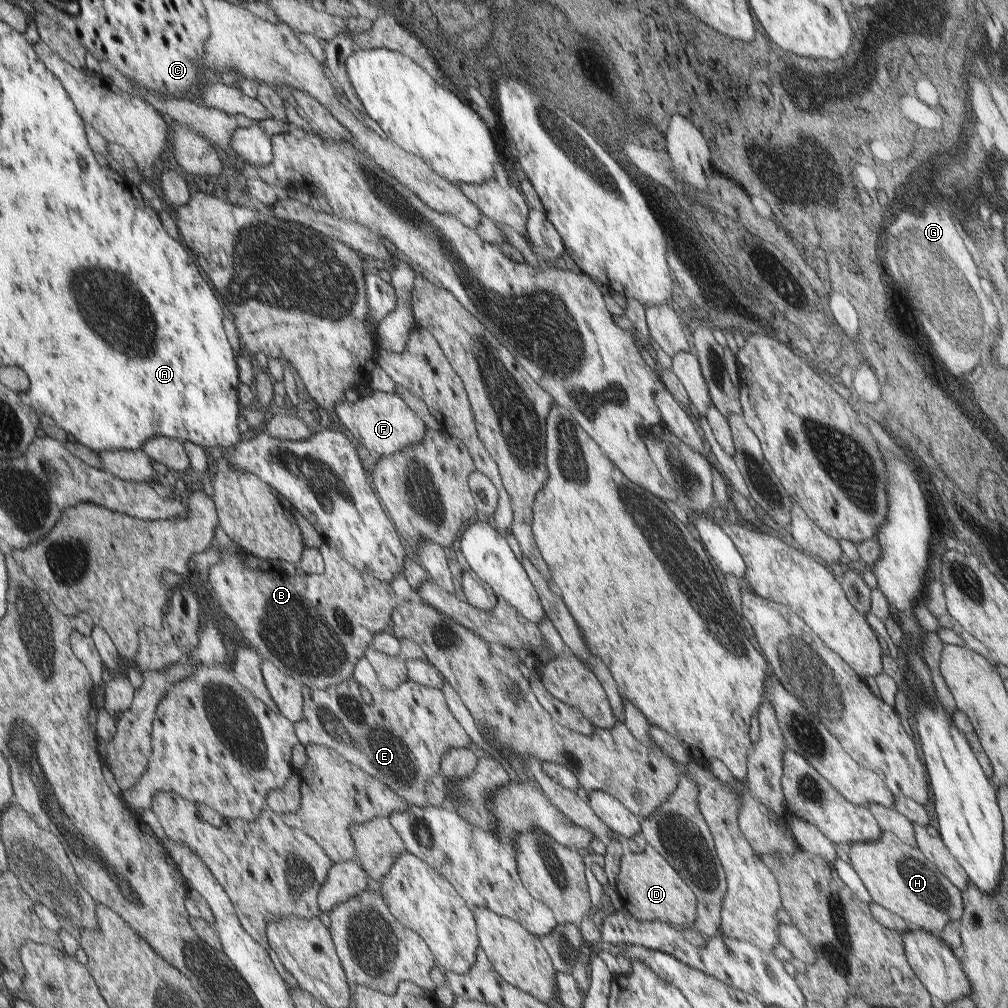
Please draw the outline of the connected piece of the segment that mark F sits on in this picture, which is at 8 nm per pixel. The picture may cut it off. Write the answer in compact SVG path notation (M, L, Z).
M400 389L394 394L373 391L372 396L364 396L358 402L348 402L339 406L336 416L370 452L376 452L380 456L394 455L422 442L428 429L422 418L412 412L401 399L403 395Z

